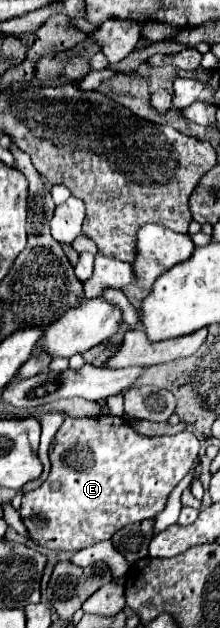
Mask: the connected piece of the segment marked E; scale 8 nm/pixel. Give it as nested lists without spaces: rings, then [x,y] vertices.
[[[119,416],[67,418],[57,430],[51,448],[51,472],[47,480],[33,492],[23,496],[19,514],[33,542],[53,550],[83,550],[101,540],[111,540],[117,530],[143,518],[155,518],[171,490],[189,474],[199,454],[199,438],[187,430],[175,436],[143,436],[137,434]]]

